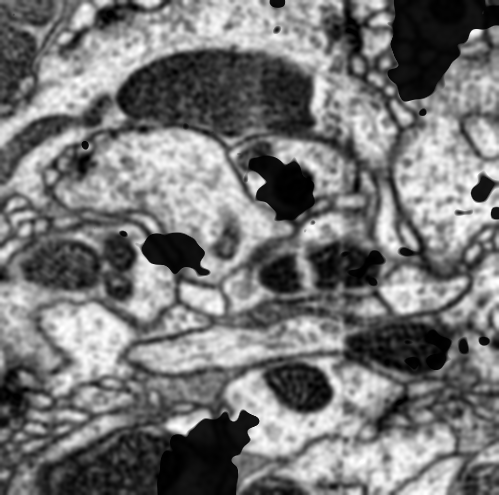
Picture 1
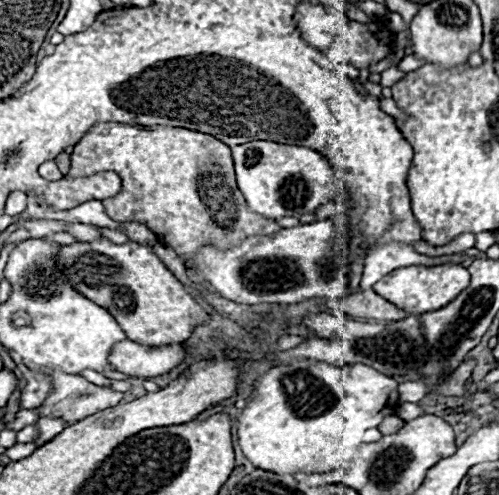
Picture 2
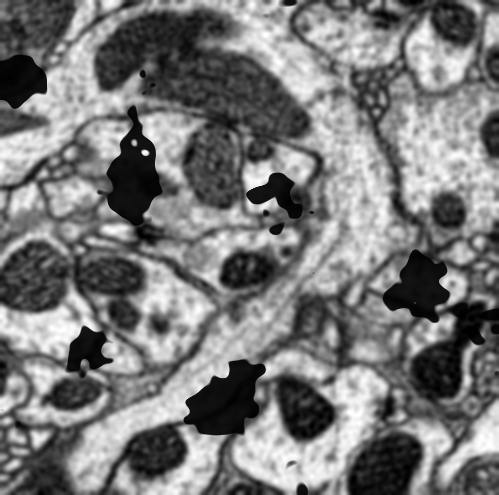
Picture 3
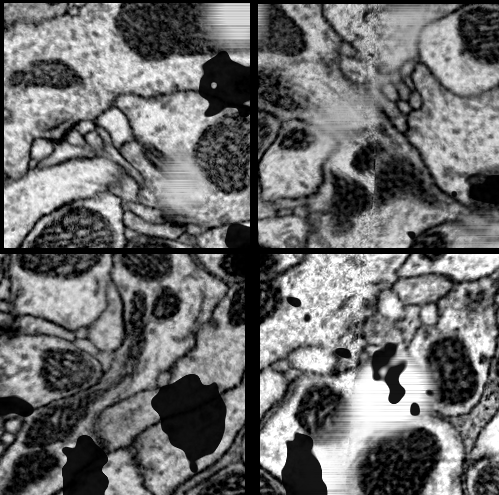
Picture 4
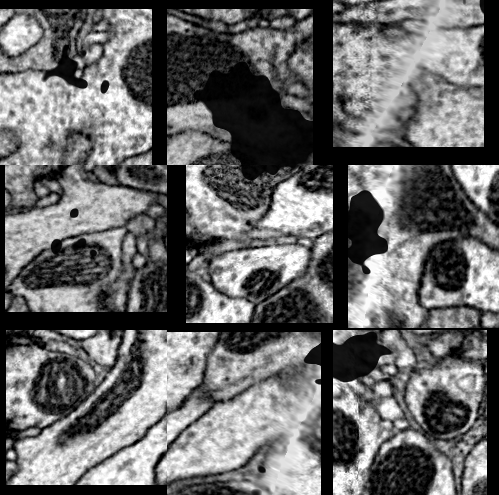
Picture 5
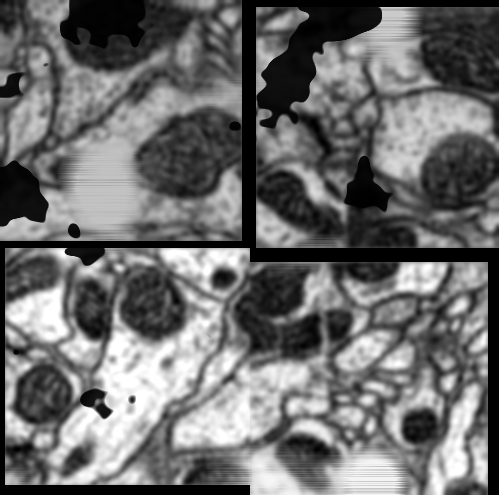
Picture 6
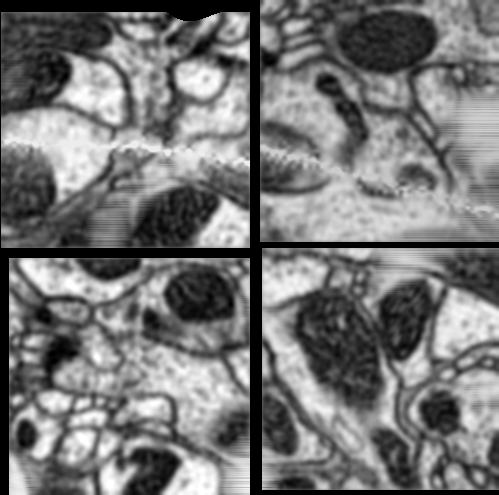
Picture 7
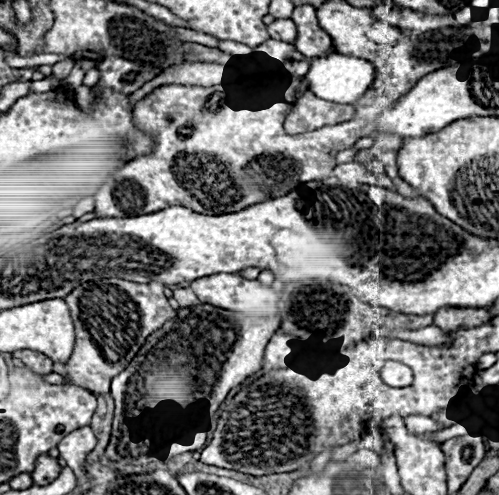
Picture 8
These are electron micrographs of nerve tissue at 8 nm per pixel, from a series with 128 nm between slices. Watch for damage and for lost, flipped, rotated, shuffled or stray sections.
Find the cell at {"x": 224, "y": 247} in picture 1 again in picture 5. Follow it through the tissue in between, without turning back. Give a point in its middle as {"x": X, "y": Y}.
{"x": 224, "y": 170}

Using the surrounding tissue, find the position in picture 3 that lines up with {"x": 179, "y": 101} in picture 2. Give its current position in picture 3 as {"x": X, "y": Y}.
{"x": 178, "y": 88}

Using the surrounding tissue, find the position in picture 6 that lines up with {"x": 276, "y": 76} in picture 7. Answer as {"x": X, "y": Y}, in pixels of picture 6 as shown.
{"x": 207, "y": 60}

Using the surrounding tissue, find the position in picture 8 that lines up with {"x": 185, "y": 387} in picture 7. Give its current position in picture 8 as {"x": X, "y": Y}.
{"x": 322, "y": 396}

